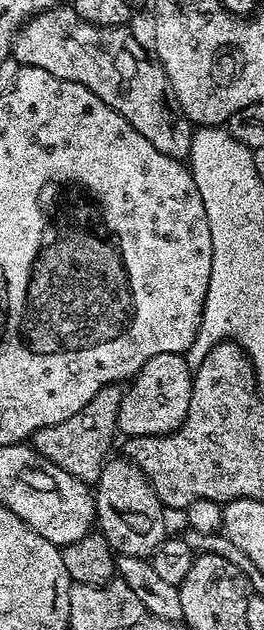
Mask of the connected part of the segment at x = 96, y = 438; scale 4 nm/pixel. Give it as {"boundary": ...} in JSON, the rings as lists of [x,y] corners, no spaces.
{"boundary":[[[119,384],[101,388],[101,392],[97,392],[97,396],[93,396],[93,400],[89,400],[89,404],[85,404],[79,412],[73,412],[69,420],[61,420],[61,424],[41,428],[31,435],[30,445],[34,446],[37,452],[41,452],[45,460],[69,472],[69,476],[77,476],[77,480],[93,484],[101,476],[101,468],[112,453],[111,445],[115,438],[117,442],[123,391],[124,387]]]}

